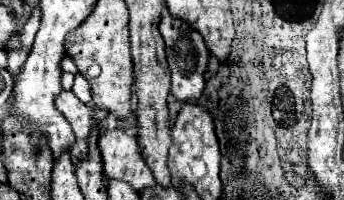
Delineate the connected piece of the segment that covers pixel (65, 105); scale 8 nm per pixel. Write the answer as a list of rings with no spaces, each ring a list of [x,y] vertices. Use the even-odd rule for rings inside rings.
[[[61,92],[55,98],[57,110],[67,118],[75,132],[75,144],[69,146],[69,154],[73,158],[85,156],[85,136],[89,136],[89,128],[93,128],[93,116],[89,116],[89,104],[83,104],[73,92]]]

